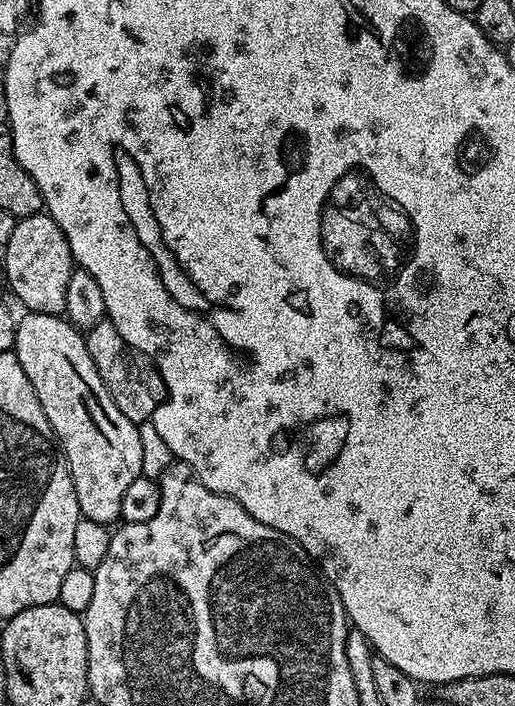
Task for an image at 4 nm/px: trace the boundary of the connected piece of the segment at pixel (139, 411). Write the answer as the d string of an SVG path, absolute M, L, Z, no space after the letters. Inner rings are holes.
M106 318L87 329L84 344L90 350L90 358L94 358L94 366L98 366L106 390L110 390L110 398L114 398L114 406L137 426L151 421L154 410L166 398L164 379L152 359L129 346Z

